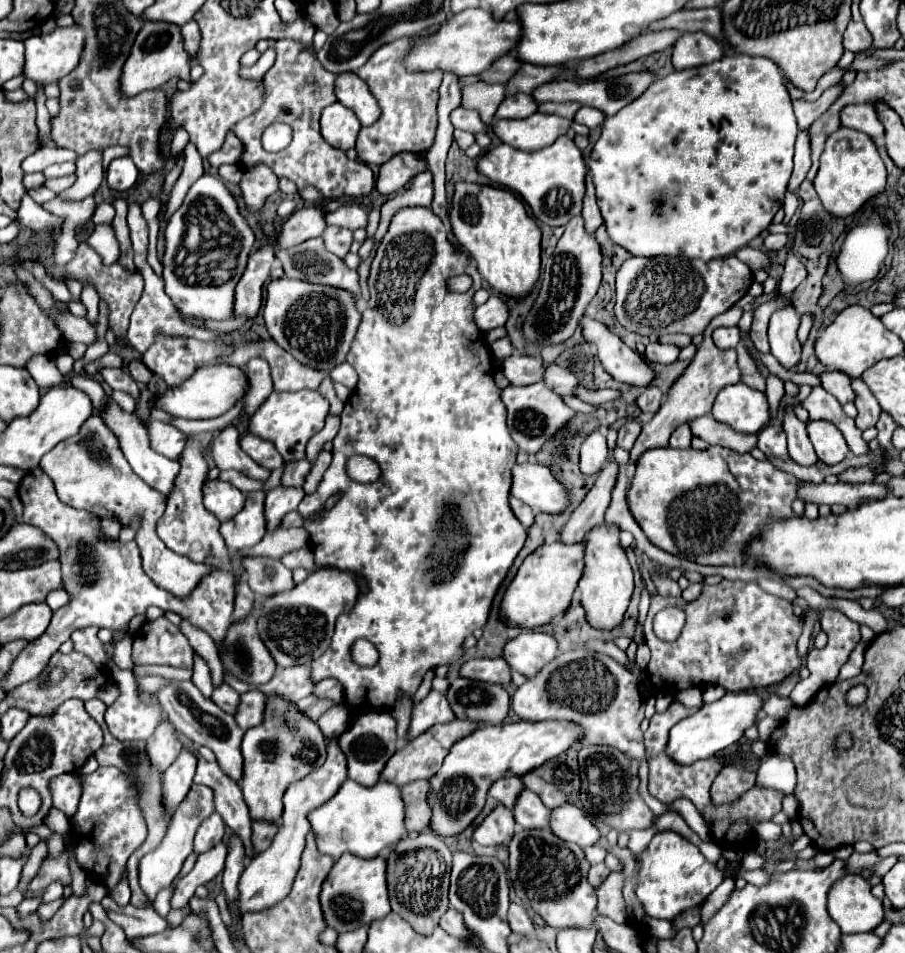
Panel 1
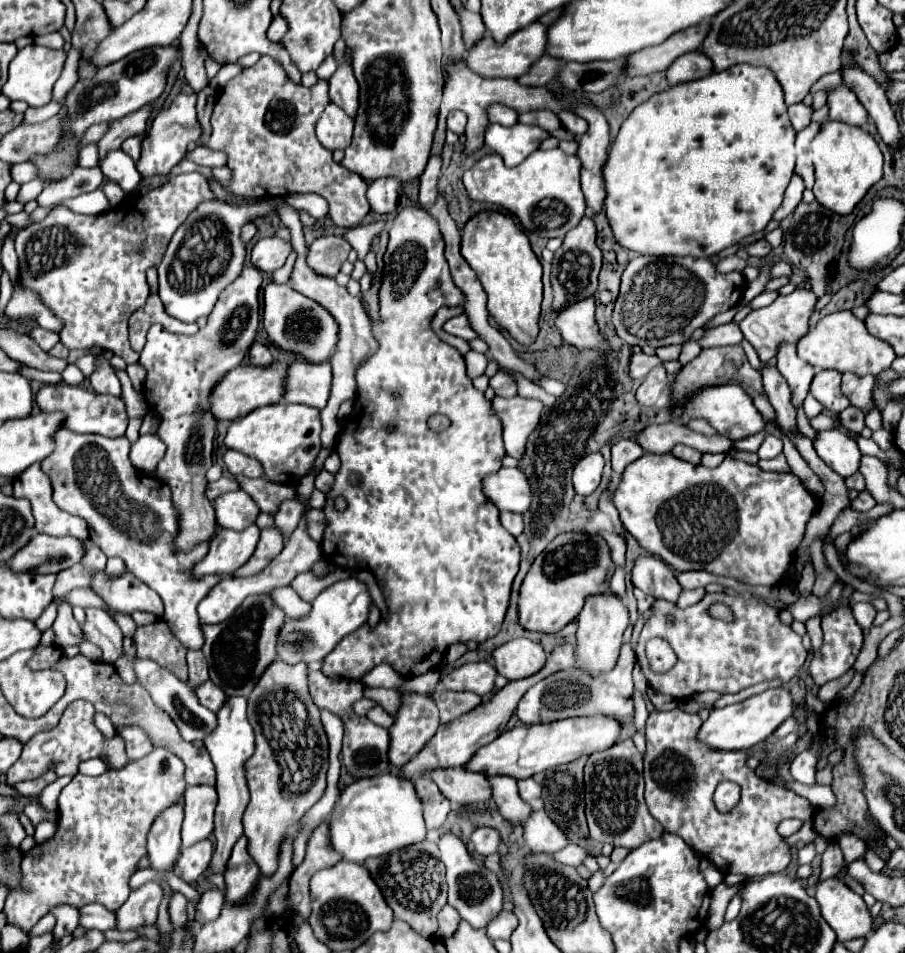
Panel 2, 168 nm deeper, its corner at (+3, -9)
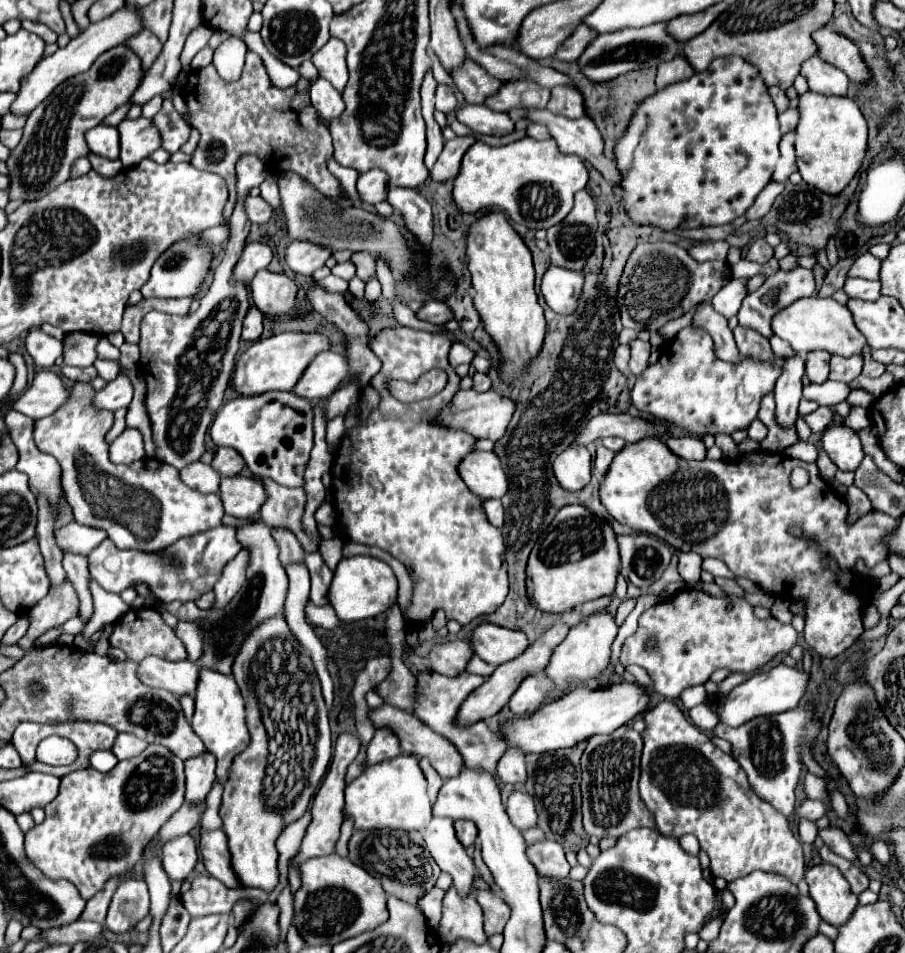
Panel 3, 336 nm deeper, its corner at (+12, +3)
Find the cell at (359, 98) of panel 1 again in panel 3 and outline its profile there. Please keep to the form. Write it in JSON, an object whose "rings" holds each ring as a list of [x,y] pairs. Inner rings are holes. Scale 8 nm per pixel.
{"rings":[[[330,38],[314,56],[314,66],[318,68],[320,78],[328,80],[338,92],[344,90],[348,82],[348,68],[346,68],[346,46],[338,38]]]}

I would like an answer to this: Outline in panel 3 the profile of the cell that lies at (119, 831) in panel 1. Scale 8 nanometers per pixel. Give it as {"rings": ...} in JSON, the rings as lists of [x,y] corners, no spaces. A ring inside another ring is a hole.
{"rings":[[[150,744],[142,754],[120,760],[110,772],[100,774],[94,768],[70,772],[60,782],[56,800],[44,806],[46,818],[42,824],[26,832],[26,856],[50,880],[70,880],[90,900],[104,884],[126,872],[132,872],[142,858],[144,846],[162,824],[184,804],[184,764],[162,744]]]}

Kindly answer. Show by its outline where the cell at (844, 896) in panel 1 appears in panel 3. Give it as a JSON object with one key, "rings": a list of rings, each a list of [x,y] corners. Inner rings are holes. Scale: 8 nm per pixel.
{"rings":[[[832,864],[812,866],[806,872],[806,882],[820,918],[832,926],[846,924],[858,906],[858,896],[850,890],[840,870]]]}

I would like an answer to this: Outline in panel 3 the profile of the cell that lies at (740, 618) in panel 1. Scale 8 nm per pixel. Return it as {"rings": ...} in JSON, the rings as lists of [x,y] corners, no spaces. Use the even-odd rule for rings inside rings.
{"rings":[[[682,590],[640,616],[638,630],[622,646],[620,662],[622,666],[642,666],[654,680],[654,690],[658,694],[678,698],[684,688],[704,684],[718,668],[728,668],[732,674],[754,672],[776,654],[788,654],[796,642],[798,632],[792,624],[782,624],[776,618],[756,618],[752,606],[744,598],[714,598],[700,590]],[[728,604],[732,604],[732,610],[726,610]],[[648,638],[656,638],[656,650],[652,652],[646,650]]]}

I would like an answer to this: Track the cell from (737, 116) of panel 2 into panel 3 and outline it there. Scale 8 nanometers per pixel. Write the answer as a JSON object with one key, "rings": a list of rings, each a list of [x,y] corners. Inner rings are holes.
{"rings":[[[724,56],[724,58],[716,58],[708,70],[694,74],[688,80],[682,82],[674,82],[662,90],[658,90],[656,94],[648,96],[648,100],[640,102],[636,112],[632,114],[632,118],[644,118],[644,130],[640,120],[632,124],[632,120],[628,122],[628,128],[624,130],[624,136],[620,136],[620,140],[614,146],[614,162],[616,162],[616,170],[620,172],[620,184],[618,184],[618,194],[620,194],[620,204],[626,210],[628,218],[634,224],[640,226],[654,226],[660,228],[664,232],[672,232],[672,230],[696,230],[696,228],[704,228],[704,226],[724,226],[734,222],[738,216],[744,216],[744,212],[754,204],[756,196],[762,192],[762,188],[766,188],[766,184],[772,180],[772,170],[776,168],[776,162],[780,158],[780,122],[778,122],[778,112],[776,106],[772,104],[772,98],[768,96],[768,86],[764,84],[764,80],[760,80],[760,72],[754,64],[744,62],[744,58],[740,56]]]}

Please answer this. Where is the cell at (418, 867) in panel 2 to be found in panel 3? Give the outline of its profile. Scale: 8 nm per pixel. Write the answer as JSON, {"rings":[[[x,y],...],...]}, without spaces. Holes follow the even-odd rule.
{"rings":[[[372,830],[372,832],[354,832],[350,838],[350,854],[348,858],[380,880],[382,888],[388,896],[396,896],[412,906],[424,898],[436,886],[440,876],[438,864],[428,856],[428,848],[424,848],[424,838],[420,832],[404,832],[404,830]]]}

